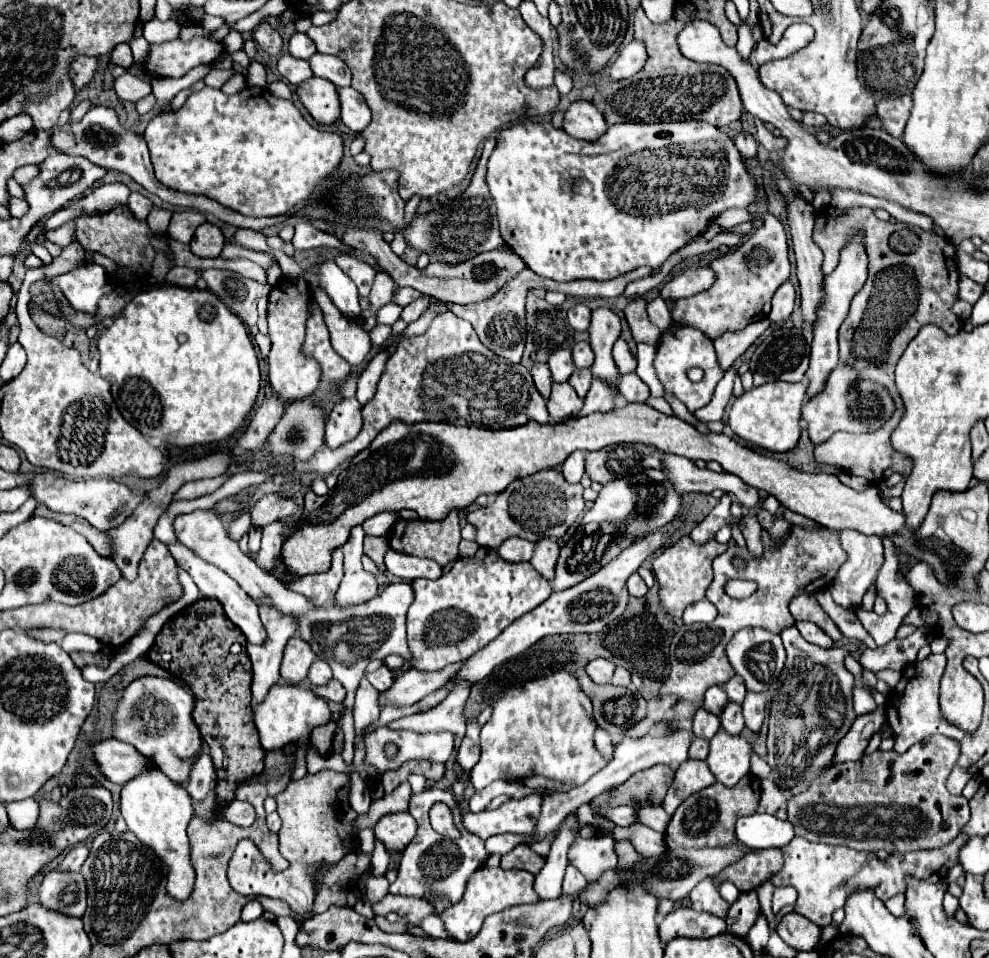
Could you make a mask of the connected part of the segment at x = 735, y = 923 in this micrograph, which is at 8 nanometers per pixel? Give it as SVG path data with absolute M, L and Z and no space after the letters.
M755 891L741 893L741 897L729 909L727 931L737 935L737 937L745 937L749 933L749 929L753 927L753 923L755 923L760 911L758 902Z

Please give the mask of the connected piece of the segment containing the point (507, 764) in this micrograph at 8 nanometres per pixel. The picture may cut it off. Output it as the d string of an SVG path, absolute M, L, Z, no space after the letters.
M557 671L545 679L529 681L521 687L509 689L495 705L491 719L481 727L481 761L471 769L471 783L475 789L483 789L485 785L497 779L515 779L521 781L531 775L543 775L557 781L573 781L583 785L591 775L603 769L609 761L595 749L593 731L583 731L583 707L591 703L589 697L581 691L575 675L567 671Z

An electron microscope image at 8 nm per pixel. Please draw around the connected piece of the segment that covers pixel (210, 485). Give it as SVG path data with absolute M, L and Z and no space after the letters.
M223 475L223 477L217 477L217 479L201 479L201 481L185 483L185 485L173 495L173 501L179 501L179 499L197 499L197 497L209 495L209 493L217 491L229 477L231 477L231 475Z

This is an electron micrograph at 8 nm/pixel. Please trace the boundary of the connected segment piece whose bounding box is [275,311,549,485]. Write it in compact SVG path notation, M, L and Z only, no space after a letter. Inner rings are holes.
M443 311L431 321L423 335L399 341L375 397L363 407L361 433L341 449L329 449L323 445L311 461L295 463L295 469L283 477L275 477L275 483L291 483L301 471L329 475L339 467L339 459L351 459L355 453L369 447L375 435L395 419L409 423L441 421L467 427L487 427L491 423L493 429L519 427L527 421L549 423L545 401L539 395L529 369L513 365L485 349L471 323L455 317L451 311ZM457 341L461 343L461 351L457 351Z

